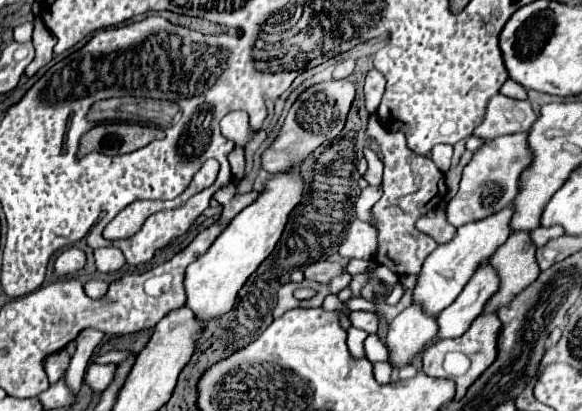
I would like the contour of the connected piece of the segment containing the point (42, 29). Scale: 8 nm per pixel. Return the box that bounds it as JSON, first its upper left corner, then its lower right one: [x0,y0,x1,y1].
[24,17,56,77]

